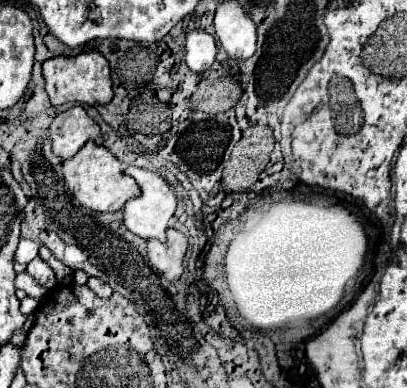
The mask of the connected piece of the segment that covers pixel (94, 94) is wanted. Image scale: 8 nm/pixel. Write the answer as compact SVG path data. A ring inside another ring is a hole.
M88 51L76 57L54 57L42 65L42 73L46 79L46 91L54 105L64 103L80 103L80 105L104 105L112 101L112 79L108 61L100 51Z

